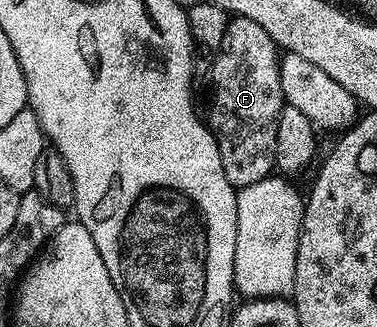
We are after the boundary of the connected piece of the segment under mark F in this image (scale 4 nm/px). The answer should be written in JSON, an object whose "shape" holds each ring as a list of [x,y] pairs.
{"shape":[[[239,16],[230,20],[227,35],[223,35],[223,43],[214,57],[217,58],[213,61],[213,106],[209,109],[209,117],[207,113],[207,124],[219,147],[219,155],[223,159],[223,175],[227,175],[227,183],[231,183],[236,190],[251,187],[251,183],[259,183],[259,179],[270,176],[277,164],[277,120],[282,107],[286,105],[283,89],[280,87],[281,57],[271,35],[267,35],[267,31],[259,27],[259,23]]]}

